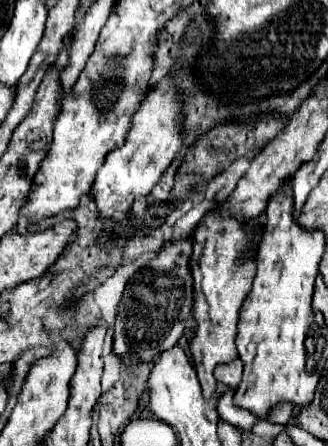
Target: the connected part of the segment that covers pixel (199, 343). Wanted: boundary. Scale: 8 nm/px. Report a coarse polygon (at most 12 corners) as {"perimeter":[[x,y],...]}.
{"perimeter":[[210,211],[194,231],[190,351],[204,391],[238,357],[256,227]]}

